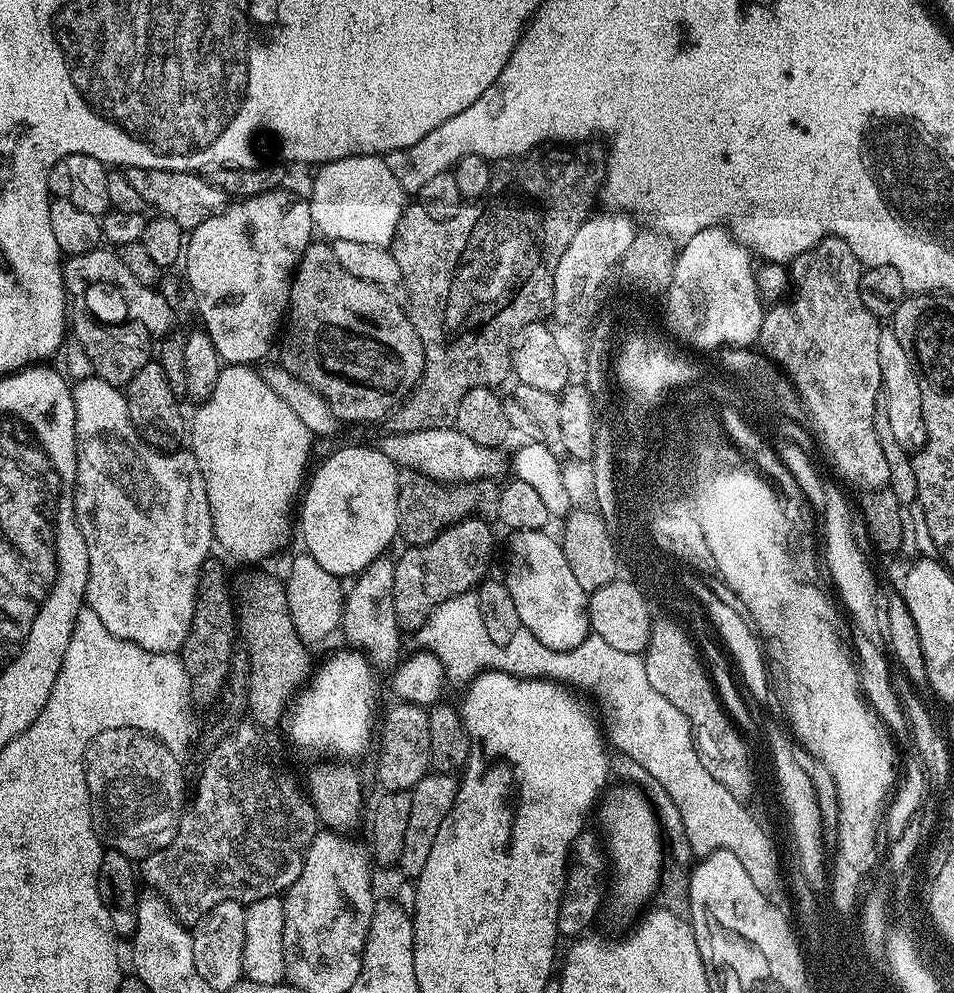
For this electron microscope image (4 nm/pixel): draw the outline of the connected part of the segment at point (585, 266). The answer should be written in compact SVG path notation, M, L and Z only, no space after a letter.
M598 212L589 215L575 231L570 240L570 246L560 261L560 268L556 274L556 311L565 314L570 306L577 305L581 296L588 296L593 292L600 292L605 287L610 273L623 257L623 252L629 249L637 232L636 224L627 213Z

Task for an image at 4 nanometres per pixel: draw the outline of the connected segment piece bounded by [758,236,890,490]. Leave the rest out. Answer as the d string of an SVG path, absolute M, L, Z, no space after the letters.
M825 236L824 239L818 241L818 243L816 243L813 248L811 248L810 250L806 250L804 253L802 253L802 255L796 257L795 260L791 261L790 276L791 279L794 281L794 292L796 288L796 297L793 298L792 305L782 305L780 308L780 313L778 313L777 316L772 313L772 310L765 311L764 321L762 322L758 344L759 347L764 347L765 353L763 352L763 355L767 357L767 359L771 361L771 363L775 365L775 367L779 369L779 371L783 373L784 376L785 374L788 375L788 380L790 383L792 383L793 390L796 391L798 395L800 395L800 400L802 403L804 403L804 408L806 411L808 411L809 418L812 419L813 425L811 424L811 427L814 429L814 432L814 427L816 427L817 434L820 435L822 439L824 439L824 448L826 451L828 451L828 456L830 459L832 459L833 466L836 467L837 470L840 471L841 474L844 475L850 483L857 484L857 486L860 487L860 490L875 490L877 488L887 488L888 479L890 478L890 466L886 466L886 454L882 454L882 442L878 442L878 434L874 430L874 410L876 409L876 401L881 399L882 396L882 389L880 386L880 367L878 366L878 338L880 337L882 324L877 316L875 316L874 314L870 314L870 310L866 310L866 306L862 306L862 294L860 293L861 271L862 265L860 263L860 259L856 257L856 255L854 254L854 250L850 250L850 246L846 246L846 242L842 238L838 238L837 236Z

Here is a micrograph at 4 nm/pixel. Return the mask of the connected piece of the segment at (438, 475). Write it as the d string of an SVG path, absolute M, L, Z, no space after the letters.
M455 426L435 428L434 430L420 430L418 432L393 432L385 435L385 440L378 444L381 452L386 454L401 469L420 472L435 480L442 480L446 484L462 484L470 480L486 480L499 477L499 472L505 470L506 460L499 455L497 449L478 446L478 442L470 442L466 434L462 434Z

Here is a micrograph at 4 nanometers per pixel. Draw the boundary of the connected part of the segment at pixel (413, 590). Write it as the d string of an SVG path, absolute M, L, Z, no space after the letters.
M469 518L466 520L460 521L459 524L452 524L448 528L444 528L441 530L437 536L433 538L430 542L426 542L425 544L418 544L415 546L405 547L403 550L404 553L399 557L398 555L394 560L394 610L398 614L398 618L400 619L401 625L405 629L411 628L411 630L417 630L423 626L426 622L428 615L438 606L442 604L442 602L446 602L447 599L451 598L451 596L462 594L463 592L473 591L489 575L488 567L492 564L492 532L488 529L489 521L484 518Z

